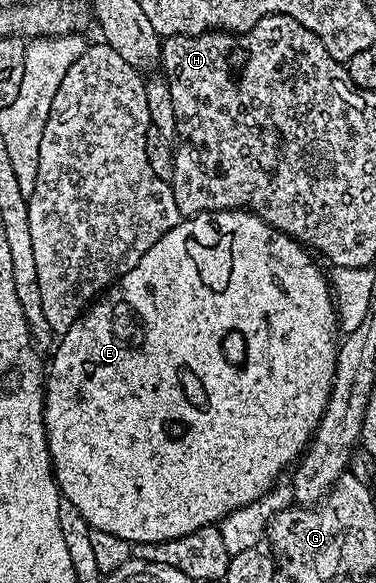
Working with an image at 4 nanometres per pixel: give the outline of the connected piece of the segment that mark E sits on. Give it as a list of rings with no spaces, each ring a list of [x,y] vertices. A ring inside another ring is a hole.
[[[250,211],[200,212],[196,216],[181,219],[180,223],[175,224],[165,236],[158,238],[158,242],[154,242],[154,246],[150,246],[150,250],[146,250],[146,254],[142,254],[142,258],[138,262],[138,266],[134,266],[134,270],[130,270],[125,276],[120,277],[115,287],[103,299],[93,303],[80,319],[72,323],[70,330],[62,333],[58,343],[55,345],[54,351],[51,353],[51,355],[53,354],[52,365],[49,368],[47,365],[46,368],[44,434],[48,439],[48,453],[52,459],[52,473],[56,475],[56,484],[60,487],[60,495],[63,499],[74,502],[74,507],[78,509],[78,514],[82,514],[82,518],[86,518],[89,528],[97,532],[114,534],[118,538],[127,540],[131,545],[138,543],[162,543],[164,540],[182,538],[184,535],[188,535],[202,527],[215,525],[224,516],[230,515],[232,511],[236,511],[240,507],[257,503],[261,498],[266,497],[264,495],[271,490],[272,483],[283,474],[284,467],[287,464],[289,466],[295,465],[300,460],[302,453],[308,447],[310,437],[324,413],[324,407],[332,389],[332,379],[336,373],[336,350],[338,347],[338,336],[336,340],[338,321],[336,319],[334,292],[330,287],[329,277],[325,273],[324,276],[320,273],[319,266],[312,264],[311,258],[313,259],[309,249],[305,248],[303,244],[292,240],[278,230],[274,230],[266,221],[258,218]]]

